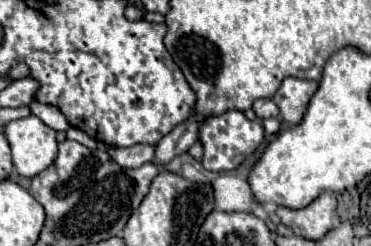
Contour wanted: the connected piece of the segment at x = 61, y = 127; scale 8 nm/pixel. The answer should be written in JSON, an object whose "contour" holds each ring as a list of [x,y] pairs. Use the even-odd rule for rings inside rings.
{"contour":[[[32,101],[30,103],[30,113],[36,115],[38,119],[42,119],[54,131],[66,131],[70,127],[66,117],[62,117],[62,113],[56,107],[52,107],[52,105],[44,105],[44,103]]]}

